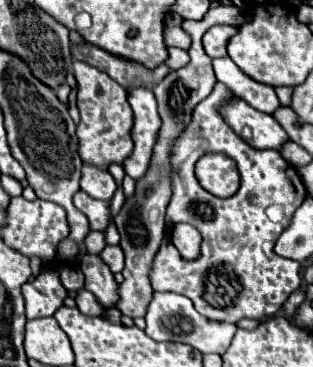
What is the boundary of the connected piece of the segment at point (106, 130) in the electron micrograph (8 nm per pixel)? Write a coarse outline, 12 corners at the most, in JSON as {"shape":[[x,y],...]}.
{"shape":[[73,61],[81,159],[101,169],[133,149],[127,91]]}

